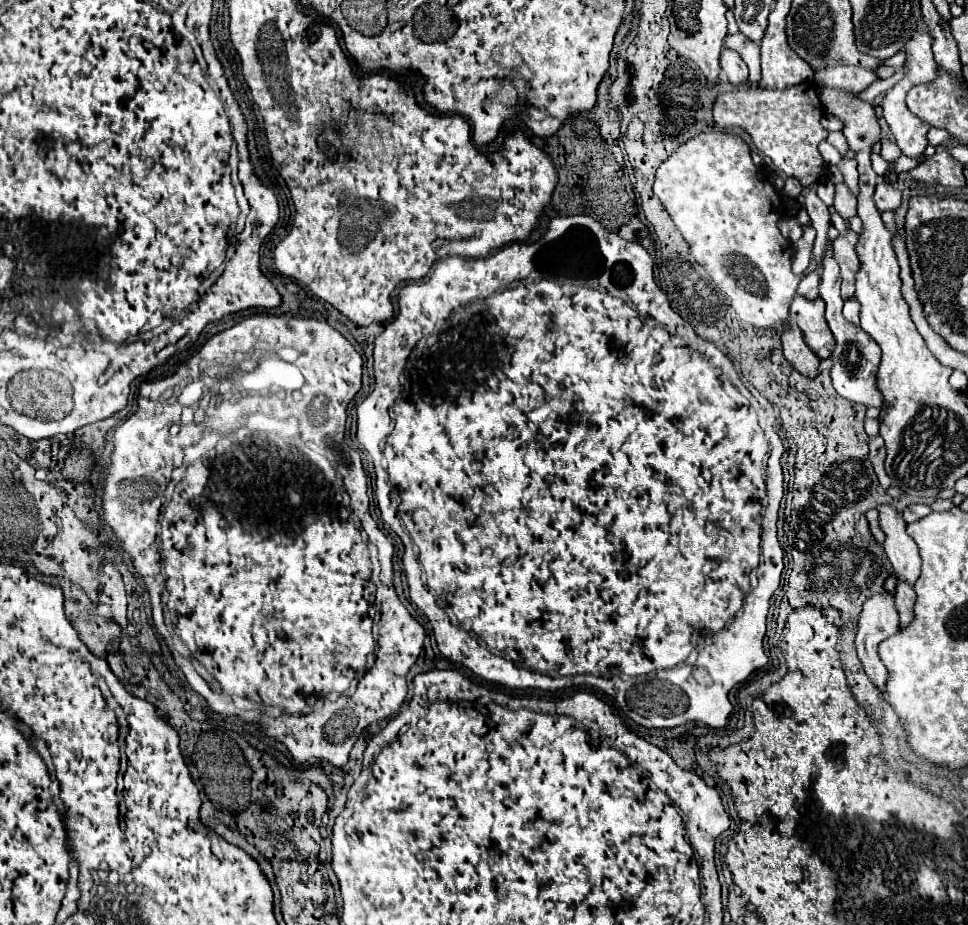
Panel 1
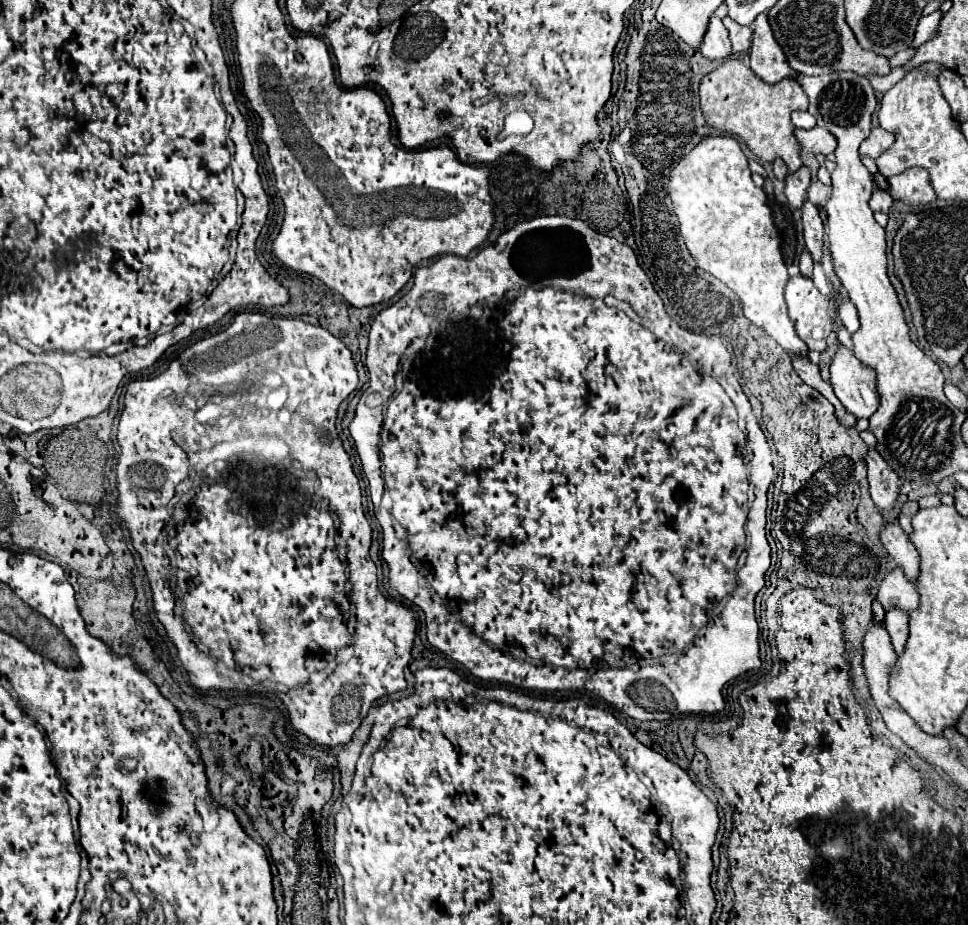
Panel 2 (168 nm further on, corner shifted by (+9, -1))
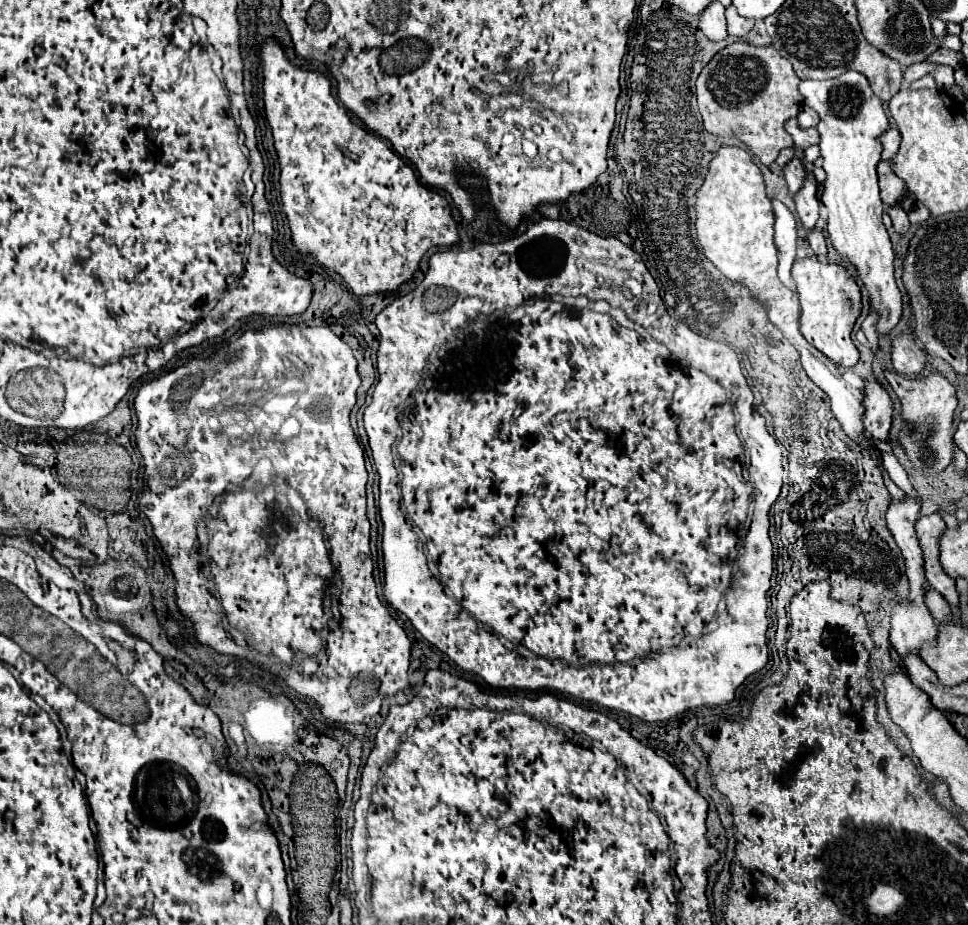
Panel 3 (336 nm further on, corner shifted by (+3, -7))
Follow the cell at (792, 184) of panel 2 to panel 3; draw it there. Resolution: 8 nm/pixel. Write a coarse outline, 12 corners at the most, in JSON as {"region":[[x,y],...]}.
{"region":[[798,157],[782,167],[790,195],[802,187],[804,165]]}

